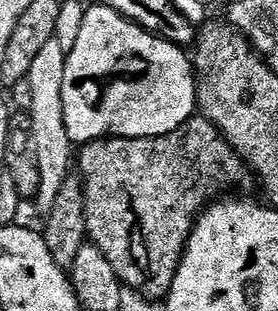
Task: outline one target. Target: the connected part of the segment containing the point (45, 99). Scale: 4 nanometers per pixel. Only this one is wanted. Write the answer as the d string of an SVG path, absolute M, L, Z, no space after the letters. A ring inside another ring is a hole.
M56 40L44 43L40 55L32 59L32 71L28 78L30 85L30 106L28 112L32 119L32 135L36 139L36 159L40 167L40 183L36 204L42 211L56 203L56 195L66 178L72 171L72 142L68 139L68 131L64 127L64 67L66 66L67 50L60 47Z

